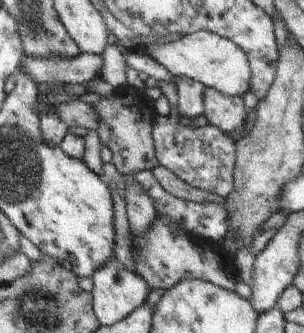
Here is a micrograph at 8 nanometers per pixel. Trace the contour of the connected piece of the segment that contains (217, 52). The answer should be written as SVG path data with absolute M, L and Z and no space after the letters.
M204 30L191 32L173 42L154 43L142 46L143 53L165 67L175 77L196 79L206 88L213 88L223 95L243 96L250 92L251 71L248 57L244 51L229 41L214 33Z

